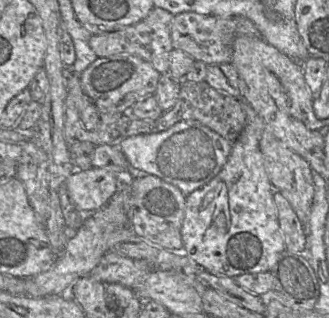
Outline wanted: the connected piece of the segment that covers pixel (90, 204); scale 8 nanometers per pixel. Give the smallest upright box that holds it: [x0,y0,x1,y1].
[65,167,119,215]

